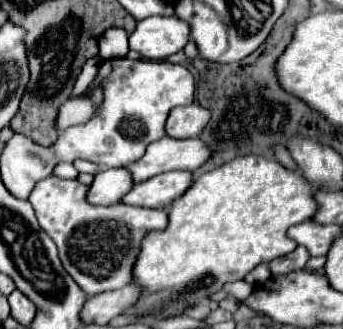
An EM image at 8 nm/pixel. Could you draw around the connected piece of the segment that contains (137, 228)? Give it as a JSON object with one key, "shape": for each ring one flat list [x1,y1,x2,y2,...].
{"shape":[[47,177,39,181,29,197,41,229,55,241,59,259,75,283,91,295,113,291,133,281,133,265,141,251,141,241,149,231,165,229,169,213,165,209,145,209,125,203,101,207,87,201,89,187,79,181]]}

